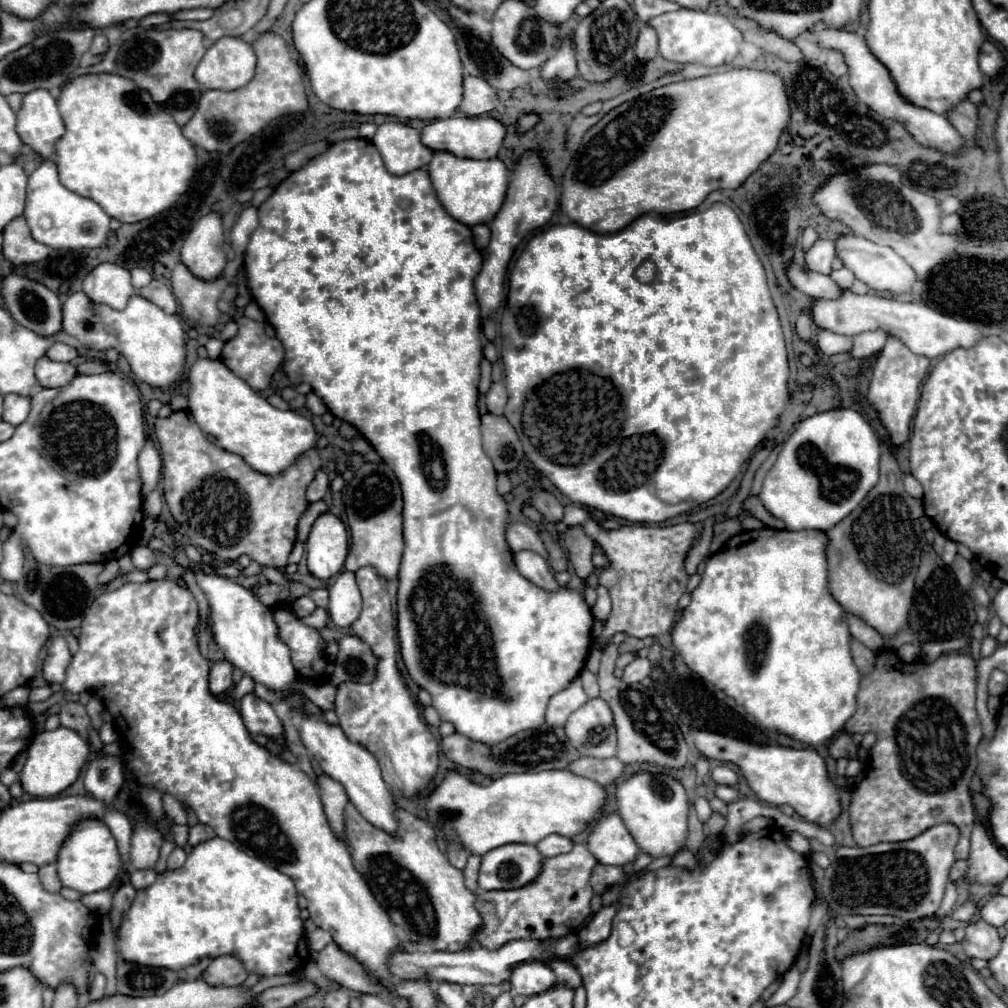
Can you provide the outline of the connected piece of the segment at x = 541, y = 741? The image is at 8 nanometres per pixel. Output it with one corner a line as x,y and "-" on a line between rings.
546,723
536,729
522,731
514,737
508,737
506,741
492,747
472,741
460,733
454,733
442,739
442,751
456,765
466,767
466,769
476,769
490,777
500,777
506,773
536,773
536,771
546,771
546,769
564,769
568,761
574,761
580,757
576,749
568,745
568,737
564,737
564,729
550,727

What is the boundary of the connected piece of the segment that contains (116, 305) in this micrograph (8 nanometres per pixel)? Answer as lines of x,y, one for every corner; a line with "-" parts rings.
102,263
84,279
84,293
96,303
110,305
112,309
124,309
130,295
136,289
130,283
130,271
118,263

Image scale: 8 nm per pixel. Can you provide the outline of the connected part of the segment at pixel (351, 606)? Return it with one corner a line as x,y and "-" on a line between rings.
342,571
334,585
330,587
330,603
328,603
328,615
334,625
338,627
350,627
352,621
360,615
360,591
356,585
356,577
350,571

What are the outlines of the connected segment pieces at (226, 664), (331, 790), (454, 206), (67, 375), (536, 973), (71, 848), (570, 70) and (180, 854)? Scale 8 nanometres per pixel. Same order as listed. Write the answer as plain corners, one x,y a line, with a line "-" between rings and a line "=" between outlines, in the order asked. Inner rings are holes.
226,659
212,663
212,669
210,669
210,689
212,689
212,693
226,693
234,685
232,671
234,671
234,665
=
320,775
316,785
318,785
320,801
324,805
324,813
328,817
328,825
332,827
332,833
340,841
344,841
344,807
348,803
348,795
344,787
328,775
=
436,151
426,171
432,177
432,185
444,209
448,209
448,213
452,213
452,217
458,221
464,221
464,225
472,227
478,221
492,221
504,201
508,187
508,169
500,159
476,161
456,157
448,151
=
42,357
36,363
36,379
40,381
42,387
64,387
74,377
76,377
74,363
58,363
50,361
48,357
=
524,961
514,967
510,975
510,985
514,993
530,997
532,993
542,993
548,985
554,985
558,979
552,969
542,961
=
84,817
76,821
70,835
64,839
58,851
56,867
64,887
76,889
80,893
94,893
94,891
108,889
110,883
120,873
120,853
108,825
98,817
=
566,35
562,39
560,49
556,51
554,57
550,57
542,69
540,75
544,79
560,79
560,81
568,81
572,77
578,75
578,65
576,65
576,43
574,43
574,35
=
176,847
168,857
168,869
178,869
186,861
186,851
182,847

